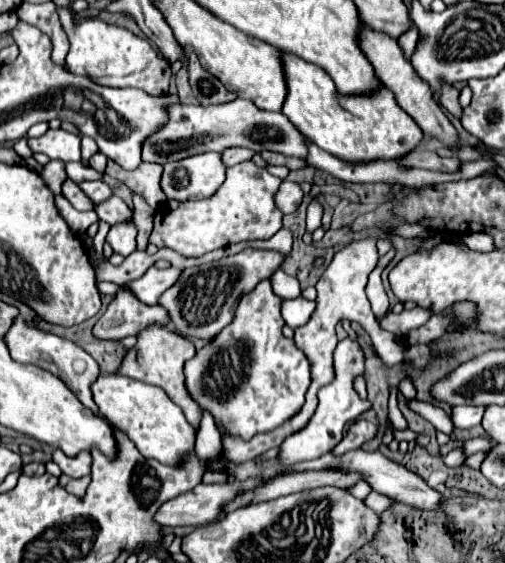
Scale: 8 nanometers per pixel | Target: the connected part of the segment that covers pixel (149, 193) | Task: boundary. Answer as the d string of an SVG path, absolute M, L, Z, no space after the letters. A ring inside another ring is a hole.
M113 161L107 163L107 171L105 171L109 177L125 183L135 195L141 195L151 207L159 207L165 199L165 193L159 185L161 181L161 173L163 173L163 167L161 165L147 165L147 163L141 163L139 169L127 173L125 169L119 169L119 165L115 165Z

